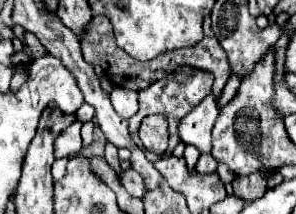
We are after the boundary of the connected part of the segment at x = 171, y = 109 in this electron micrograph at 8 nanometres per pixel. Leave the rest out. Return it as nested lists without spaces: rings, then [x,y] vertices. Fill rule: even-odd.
[[[197,71],[197,75],[195,75],[191,81],[183,83],[183,85],[173,83],[173,77],[167,75],[165,79],[155,81],[151,87],[141,89],[141,91],[139,91],[139,111],[129,119],[129,135],[131,135],[131,139],[143,149],[143,145],[141,145],[141,141],[139,141],[139,135],[137,135],[139,125],[141,125],[141,121],[143,121],[143,117],[153,115],[153,113],[159,113],[159,115],[165,115],[167,121],[169,121],[169,133],[171,133],[171,137],[169,137],[169,149],[173,151],[173,147],[179,143],[179,135],[177,135],[179,119],[185,117],[203,97],[207,97],[207,95],[211,93],[211,85],[213,85],[213,77],[211,77],[209,73],[205,73],[205,71],[203,71],[203,73]]]

